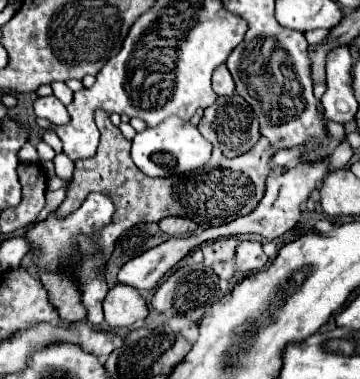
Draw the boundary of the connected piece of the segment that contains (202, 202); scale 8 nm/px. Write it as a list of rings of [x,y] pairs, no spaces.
[[[96,111],[96,125],[102,135],[98,153],[92,159],[76,161],[72,185],[68,187],[66,199],[56,209],[56,213],[60,213],[60,217],[68,217],[68,213],[76,211],[82,205],[84,197],[94,191],[108,193],[108,197],[116,201],[116,219],[112,217],[112,221],[104,229],[100,229],[96,247],[92,245],[92,241],[80,241],[80,253],[96,253],[96,249],[100,249],[104,267],[113,253],[118,235],[136,223],[158,223],[168,215],[176,215],[188,217],[200,227],[218,227],[252,213],[264,195],[264,183],[270,175],[268,161],[274,155],[272,145],[264,141],[264,137],[260,137],[260,141],[248,153],[234,159],[228,159],[218,149],[214,149],[208,165],[204,165],[204,169],[198,169],[196,173],[186,173],[180,177],[148,177],[140,173],[130,157],[132,143],[122,135],[118,127],[112,125],[110,117],[104,111]]]

